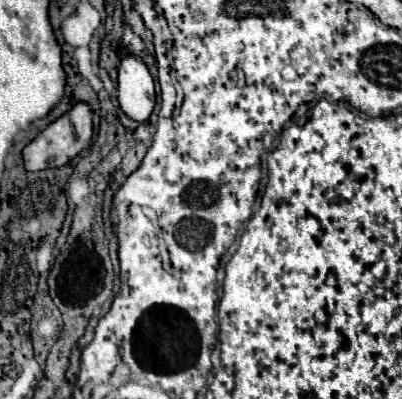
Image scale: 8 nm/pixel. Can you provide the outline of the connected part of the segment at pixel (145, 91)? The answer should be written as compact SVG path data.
M126 55L118 67L118 103L122 111L138 123L148 121L154 111L154 101L150 99L152 93L154 79L142 59Z

